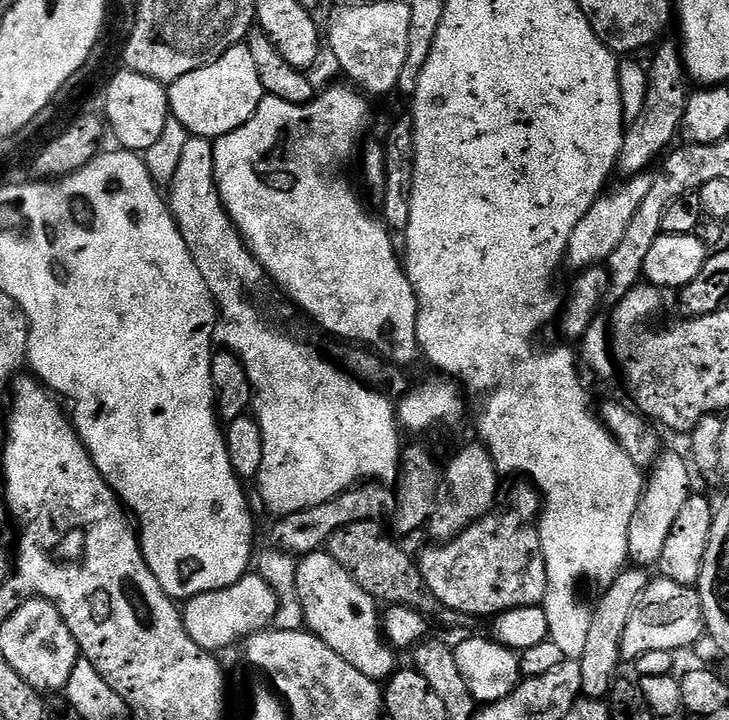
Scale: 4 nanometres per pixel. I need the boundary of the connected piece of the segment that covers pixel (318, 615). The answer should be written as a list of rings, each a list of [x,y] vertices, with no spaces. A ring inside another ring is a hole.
[[[327,550],[312,552],[295,565],[294,596],[300,599],[297,600],[298,607],[304,615],[307,631],[350,662],[350,666],[377,682],[387,681],[397,671],[397,653],[382,635],[382,612],[378,601]]]

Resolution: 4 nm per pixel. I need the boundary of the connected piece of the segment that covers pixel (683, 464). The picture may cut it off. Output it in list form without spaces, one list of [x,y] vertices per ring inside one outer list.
[[[665,451],[657,459],[644,485],[644,492],[638,502],[638,510],[634,510],[634,518],[630,518],[630,534],[628,535],[628,555],[637,565],[655,565],[659,561],[662,550],[666,547],[666,537],[670,535],[682,505],[688,501],[693,473],[690,464],[676,452]]]

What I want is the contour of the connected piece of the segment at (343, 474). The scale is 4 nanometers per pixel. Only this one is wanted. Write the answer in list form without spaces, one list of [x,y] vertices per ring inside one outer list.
[[[188,138],[184,144],[184,149],[180,152],[180,161],[176,164],[176,169],[172,172],[172,196],[170,195],[170,207],[172,216],[176,219],[176,224],[180,227],[182,238],[198,266],[202,270],[202,278],[206,278],[206,286],[210,290],[212,299],[216,302],[218,309],[218,319],[216,322],[215,339],[221,349],[234,352],[238,359],[244,363],[248,375],[252,377],[252,407],[258,426],[262,430],[262,470],[258,477],[260,484],[260,496],[268,500],[272,508],[277,508],[277,513],[287,514],[289,512],[301,512],[310,506],[318,506],[322,502],[330,502],[330,498],[341,496],[349,488],[357,487],[361,482],[368,482],[375,478],[377,481],[387,481],[388,476],[388,428],[384,425],[384,396],[380,390],[373,390],[367,383],[361,382],[352,375],[351,372],[340,368],[336,364],[331,364],[322,353],[316,348],[311,348],[308,344],[303,344],[300,340],[295,340],[292,336],[287,336],[284,332],[279,332],[258,309],[252,305],[252,292],[263,280],[266,280],[266,273],[256,261],[244,238],[237,230],[235,224],[228,216],[228,211],[224,209],[224,203],[220,200],[220,191],[216,189],[216,175],[214,174],[214,144],[208,138]]]

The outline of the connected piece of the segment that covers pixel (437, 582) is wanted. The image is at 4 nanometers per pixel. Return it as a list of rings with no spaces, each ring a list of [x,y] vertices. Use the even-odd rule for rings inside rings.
[[[520,482],[508,496],[508,501],[487,512],[481,520],[471,524],[464,532],[460,532],[447,542],[437,543],[436,548],[428,548],[419,554],[418,563],[425,586],[446,607],[465,612],[477,618],[489,616],[495,618],[501,612],[509,612],[515,608],[534,608],[543,605],[544,595],[548,589],[546,578],[546,562],[540,541],[538,517],[542,511],[542,497],[535,487],[528,482]]]

